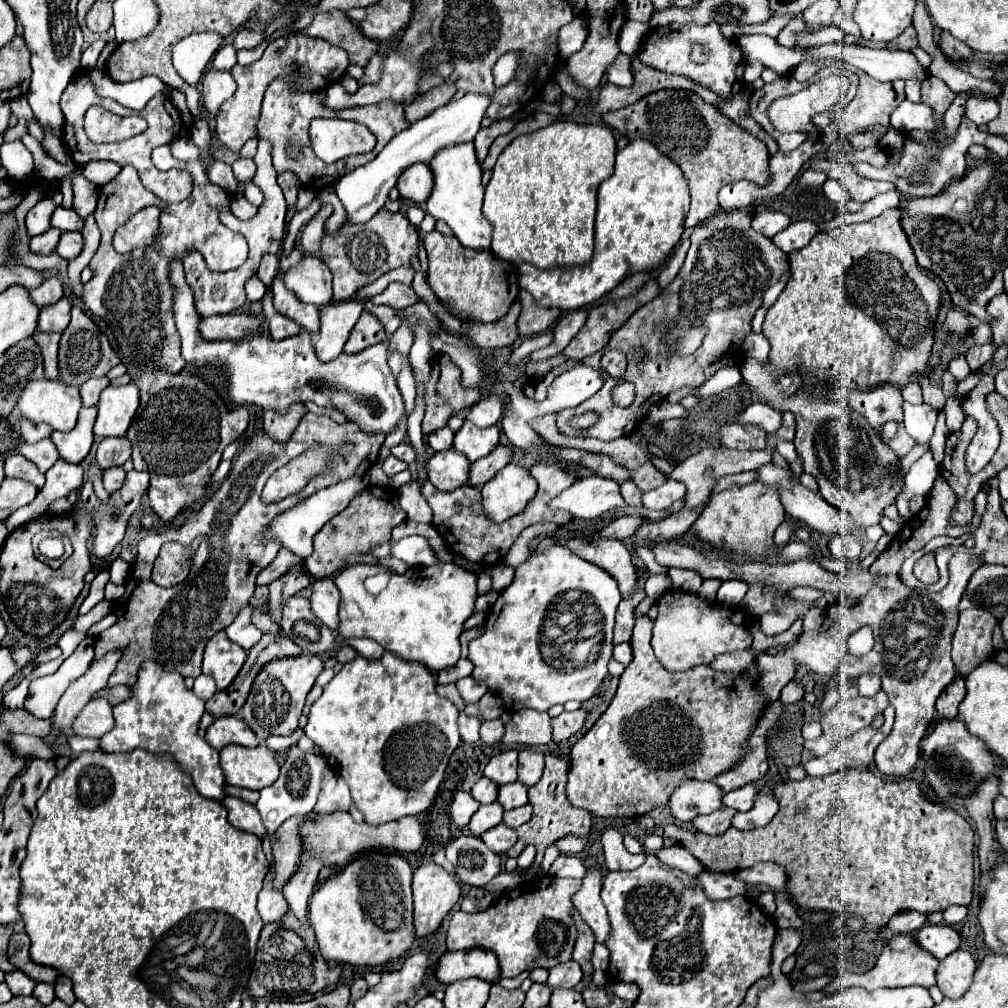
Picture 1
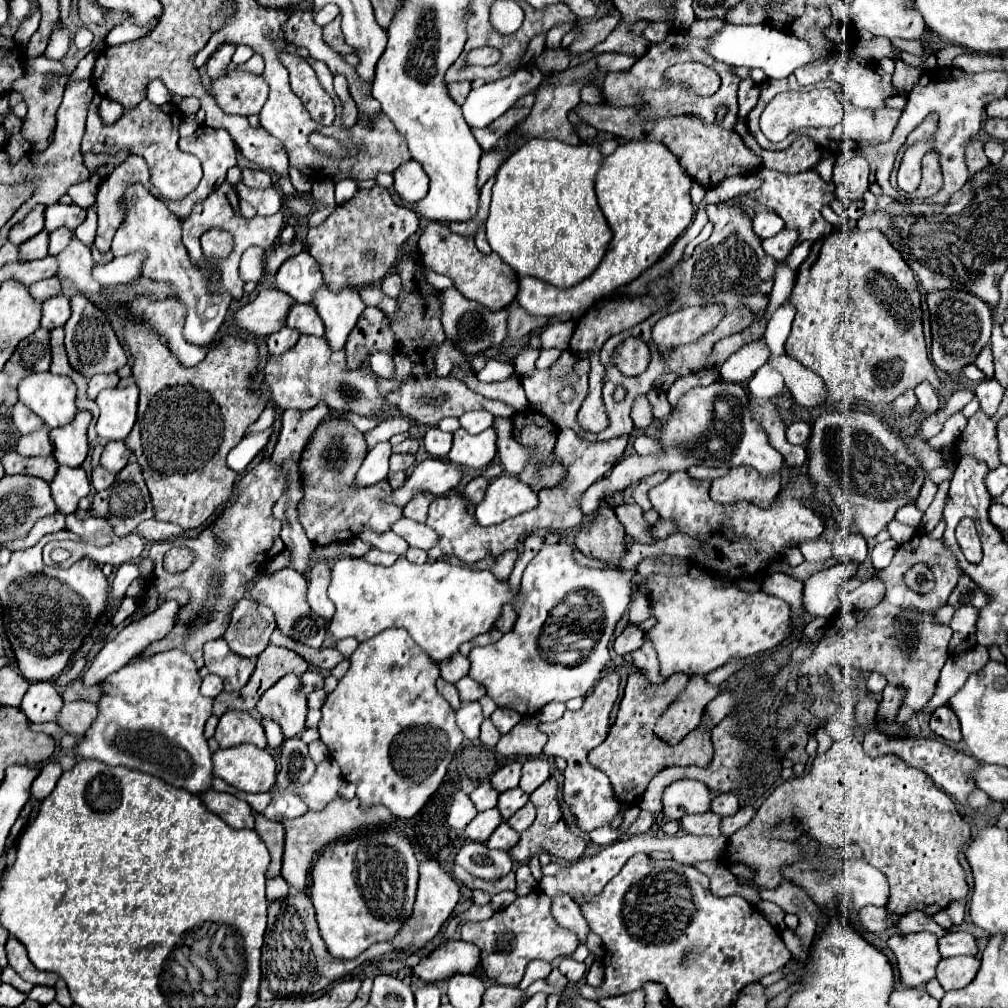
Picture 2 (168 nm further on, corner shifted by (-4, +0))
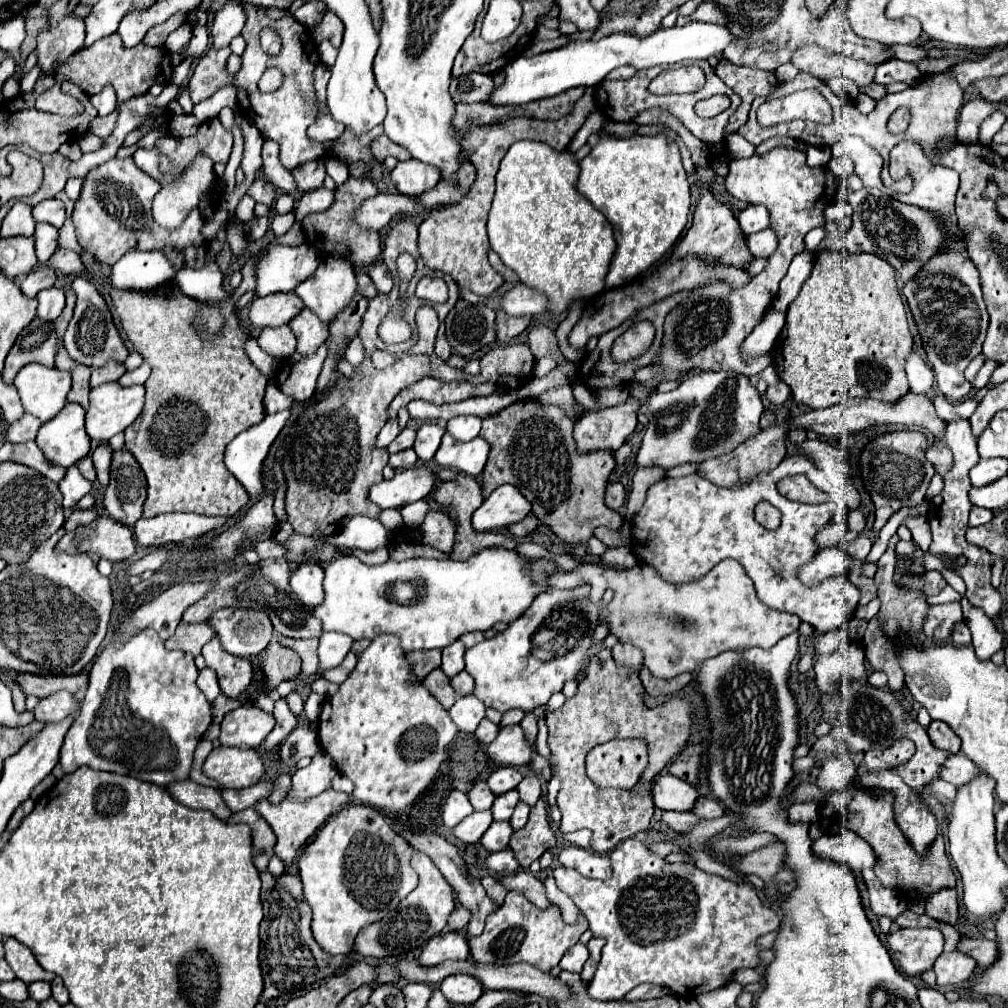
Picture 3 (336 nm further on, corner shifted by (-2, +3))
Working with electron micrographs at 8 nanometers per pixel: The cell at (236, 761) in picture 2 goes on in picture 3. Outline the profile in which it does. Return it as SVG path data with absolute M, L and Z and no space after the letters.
M214 748L206 762L204 774L214 778L222 788L246 788L262 780L266 768L254 748Z

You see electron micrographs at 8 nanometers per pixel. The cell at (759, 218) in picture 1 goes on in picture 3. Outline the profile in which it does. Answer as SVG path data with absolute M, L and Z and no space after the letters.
M748 206L740 214L740 226L746 236L766 230L766 228L770 228L770 212L764 206Z

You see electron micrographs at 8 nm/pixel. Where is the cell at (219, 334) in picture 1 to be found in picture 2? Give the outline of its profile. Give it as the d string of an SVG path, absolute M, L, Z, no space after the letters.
M262 289L252 303L236 313L234 323L252 335L272 335L286 325L284 319L292 303L294 299L278 289Z

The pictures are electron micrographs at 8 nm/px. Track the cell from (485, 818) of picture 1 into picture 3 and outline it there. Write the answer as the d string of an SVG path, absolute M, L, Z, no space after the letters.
M482 810L482 812L474 812L472 816L464 818L456 828L454 828L454 836L466 844L474 844L478 842L484 832L490 828L492 824L492 812L490 810Z

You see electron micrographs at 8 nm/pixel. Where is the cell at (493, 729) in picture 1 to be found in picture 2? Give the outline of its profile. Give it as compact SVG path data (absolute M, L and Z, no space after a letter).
M486 719L484 723L482 723L482 733L480 733L480 741L486 745L486 747L494 747L496 743L498 743L498 739L500 739L500 733L498 733L498 729L492 725L492 721L490 719Z

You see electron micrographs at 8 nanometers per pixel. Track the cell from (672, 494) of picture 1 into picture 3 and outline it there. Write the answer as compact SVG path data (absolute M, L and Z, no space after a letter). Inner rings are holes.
M802 454L784 458L774 472L762 474L750 484L738 484L734 488L718 488L698 474L684 478L666 476L648 488L646 502L634 516L632 550L640 562L652 566L672 584L704 576L718 562L734 558L752 578L758 598L770 608L796 614L802 622L808 622L822 634L842 628L854 616L860 600L860 590L848 580L848 576L828 578L816 588L808 588L796 578L796 568L816 554L816 544L812 540L830 520L834 502L800 504L780 496L776 482L792 474L804 474L822 492L830 494L830 490L834 490L824 472ZM760 500L768 500L782 512L780 528L766 530L754 520L754 506Z

